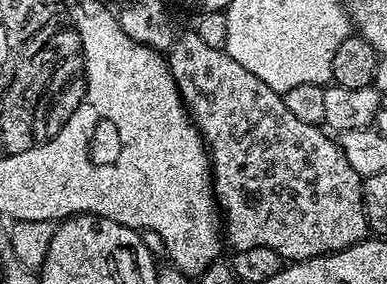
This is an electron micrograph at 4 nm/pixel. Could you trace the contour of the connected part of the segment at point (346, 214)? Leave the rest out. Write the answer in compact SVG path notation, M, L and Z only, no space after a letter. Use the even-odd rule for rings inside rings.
M189 29L182 35L180 32L174 38L173 46L167 52L167 58L169 72L173 75L175 85L181 94L181 100L185 102L185 108L188 109L193 124L197 127L197 132L201 135L201 139L209 151L209 162L213 172L213 192L220 210L223 212L223 235L228 246L229 243L233 246L234 252L262 247L263 249L275 249L275 253L279 253L282 260L300 261L342 251L361 242L370 234L369 222L363 209L363 189L361 188L363 177L359 173L355 173L355 169L351 169L351 163L347 161L340 142L332 134L326 133L318 125L307 125L307 121L299 121L299 117L295 117L295 113L291 113L291 109L287 109L282 92L272 91L270 87L263 85L263 81L259 81L259 77L255 77L255 73L243 69L243 65L239 65L239 61L235 61L235 57L231 57L226 51L211 49L199 37L199 33L195 29Z

